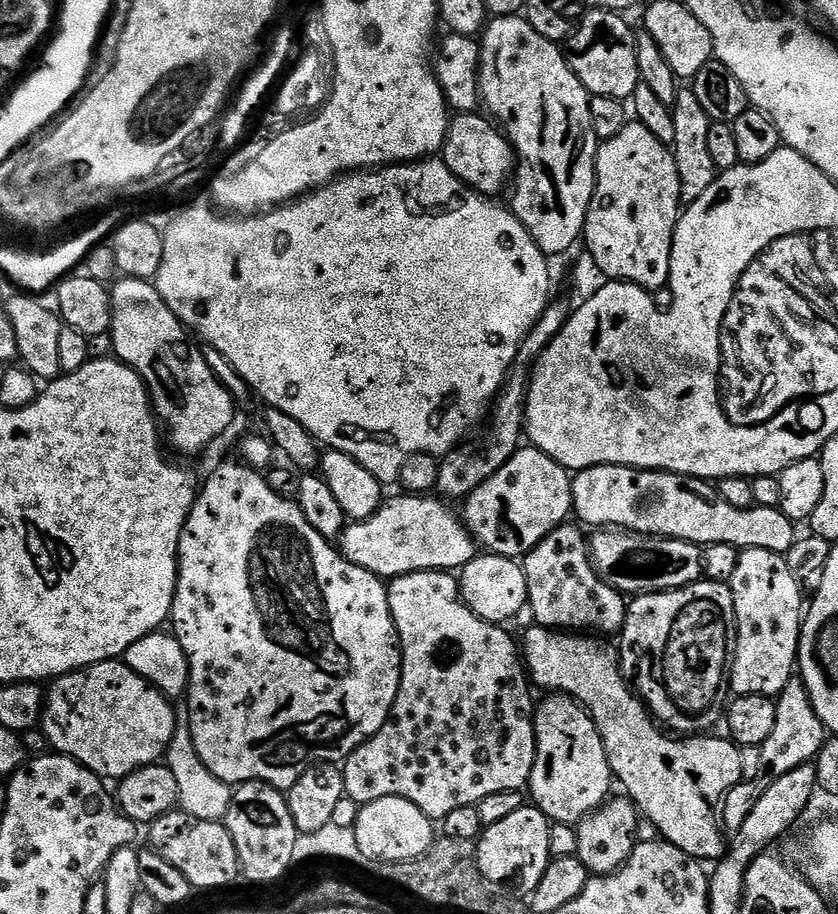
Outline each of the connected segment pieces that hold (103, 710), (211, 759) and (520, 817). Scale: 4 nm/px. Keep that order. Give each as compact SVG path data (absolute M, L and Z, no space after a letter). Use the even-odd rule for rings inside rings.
M117 658L51 681L42 729L59 755L78 761L105 781L119 782L134 770L165 759L178 727L172 704L169 697Z
M228 460L225 464L218 465L209 474L208 481L205 484L203 481L202 487L197 491L192 513L188 515L188 521L184 523L184 529L180 535L180 559L176 565L176 593L172 603L170 632L171 635L176 637L176 641L182 646L182 650L188 659L188 690L186 693L188 721L186 721L186 727L192 734L194 750L198 750L198 758L202 758L206 770L210 770L210 774L214 774L214 778L222 778L222 782L233 786L245 784L251 780L261 780L270 786L286 790L290 786L294 786L294 782L298 782L298 778L302 778L302 774L312 764L343 762L347 760L354 749L365 744L374 734L378 734L378 730L382 730L382 726L387 722L388 716L392 712L400 685L400 635L394 626L394 618L390 614L390 602L388 601L388 589L385 581L374 575L370 570L362 570L362 566L354 566L354 562L350 562L344 556L341 556L334 547L333 541L322 538L322 534L318 534L318 530L314 530L314 526L310 526L310 522L306 522L306 514L302 514L302 510L295 500L287 500L278 494L274 494L274 490L270 490L267 475L263 471L253 468L247 462L237 460Z
M525 806L502 818L502 822L487 825L475 845L478 870L482 870L487 880L516 894L531 894L534 886L542 882L542 874L546 874L546 866L552 859L550 821L540 808Z

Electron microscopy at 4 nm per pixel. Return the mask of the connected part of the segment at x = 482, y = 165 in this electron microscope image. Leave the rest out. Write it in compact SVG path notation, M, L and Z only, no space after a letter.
M460 114L448 125L448 137L442 149L442 159L454 175L469 188L489 198L499 197L504 183L509 183L518 157L512 151L508 137L487 115Z

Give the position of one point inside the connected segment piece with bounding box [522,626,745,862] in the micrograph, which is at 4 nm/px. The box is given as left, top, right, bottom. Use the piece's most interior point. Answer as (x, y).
(673, 783)

